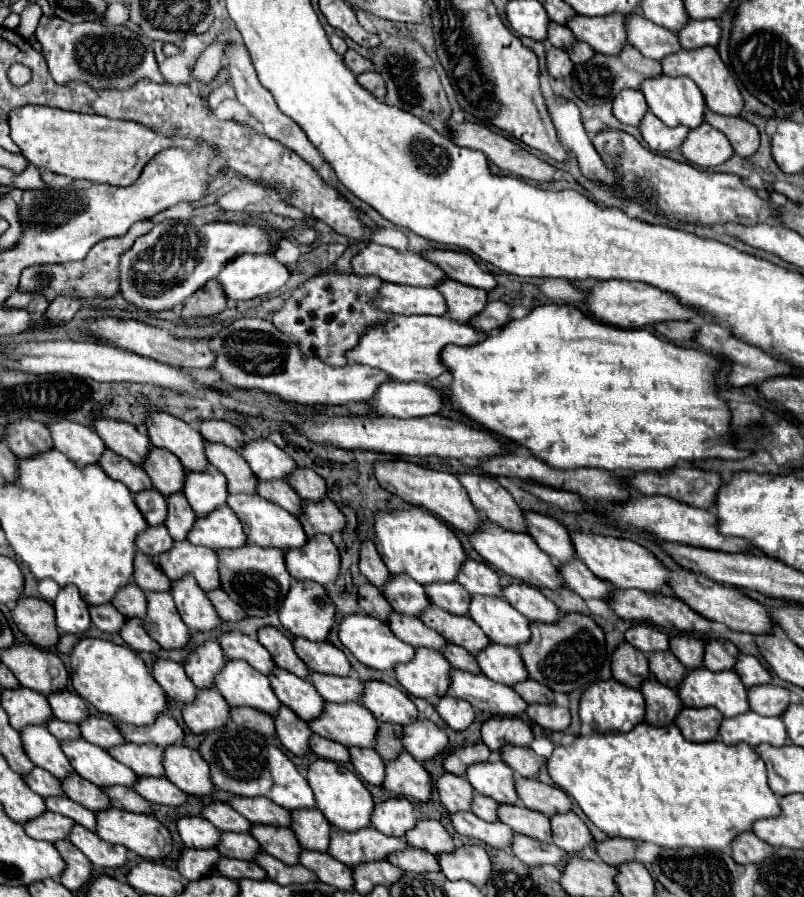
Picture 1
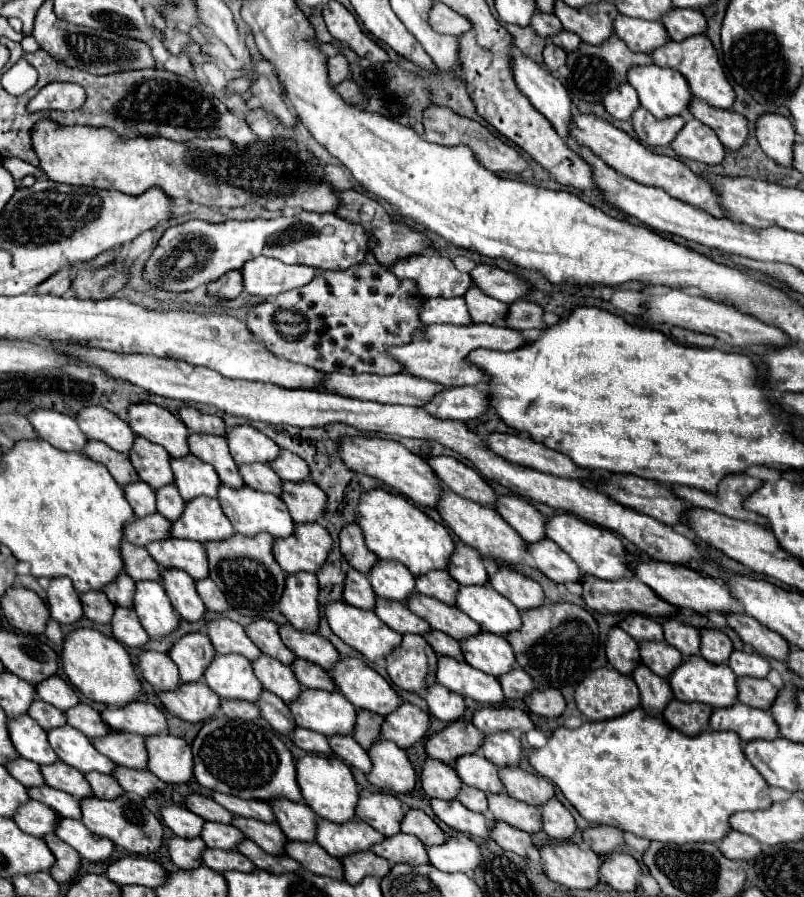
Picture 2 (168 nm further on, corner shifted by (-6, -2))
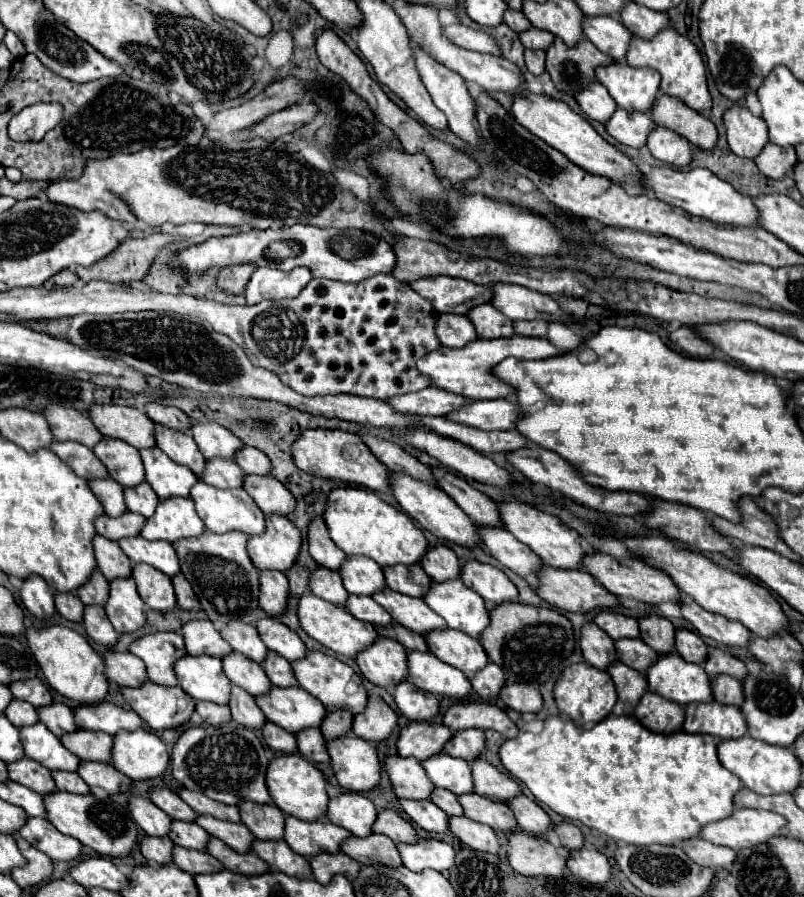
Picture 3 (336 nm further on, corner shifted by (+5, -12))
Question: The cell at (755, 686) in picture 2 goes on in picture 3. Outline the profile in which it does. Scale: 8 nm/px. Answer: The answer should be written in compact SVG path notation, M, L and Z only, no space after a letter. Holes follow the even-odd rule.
M711 677L711 689L715 693L715 701L725 703L725 705L735 705L739 707L743 703L743 687L737 679L733 677Z

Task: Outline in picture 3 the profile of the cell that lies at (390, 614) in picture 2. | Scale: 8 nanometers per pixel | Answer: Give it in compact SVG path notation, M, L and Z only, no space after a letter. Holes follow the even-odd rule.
M349 595L347 601L345 601L345 609L351 611L353 617L357 617L361 621L367 621L371 625L387 625L387 623L391 623L389 613L369 597L351 597Z

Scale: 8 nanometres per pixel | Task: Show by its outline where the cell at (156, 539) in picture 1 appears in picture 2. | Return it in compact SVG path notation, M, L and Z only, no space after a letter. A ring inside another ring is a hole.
M154 513L150 517L136 519L126 525L126 539L138 547L146 547L152 541L164 541L170 539L170 527L172 523L162 517L160 513Z

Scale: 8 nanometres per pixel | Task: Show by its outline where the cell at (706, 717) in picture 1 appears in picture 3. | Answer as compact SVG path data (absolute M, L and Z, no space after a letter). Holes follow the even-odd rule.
M645 691L639 705L635 707L633 715L643 723L649 731L655 733L675 733L681 731L683 719L685 719L685 707L675 705L673 701L667 701L651 691Z

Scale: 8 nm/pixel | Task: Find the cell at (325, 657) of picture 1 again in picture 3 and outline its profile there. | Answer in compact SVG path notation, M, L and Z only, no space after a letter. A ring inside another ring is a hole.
M263 617L257 621L257 631L267 649L283 655L287 661L297 661L307 653L305 643L295 631L277 621L275 617Z

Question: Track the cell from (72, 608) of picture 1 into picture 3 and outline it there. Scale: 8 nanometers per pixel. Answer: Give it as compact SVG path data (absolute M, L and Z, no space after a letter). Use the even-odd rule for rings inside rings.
M27 577L19 589L21 603L39 619L49 619L55 613L53 591L43 581L43 577Z

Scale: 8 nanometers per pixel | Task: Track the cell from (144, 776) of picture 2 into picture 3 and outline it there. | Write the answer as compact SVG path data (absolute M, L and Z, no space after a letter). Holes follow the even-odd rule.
M81 761L77 769L79 777L93 789L99 787L105 793L125 793L131 785L131 779L119 773L113 765L109 763L95 763L95 761Z

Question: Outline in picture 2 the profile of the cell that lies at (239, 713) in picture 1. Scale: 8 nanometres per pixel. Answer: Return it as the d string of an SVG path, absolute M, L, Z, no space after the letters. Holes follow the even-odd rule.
M222 699L222 713L230 719L244 719L244 721L256 721L260 719L260 711L256 703L248 701L232 701L232 699Z

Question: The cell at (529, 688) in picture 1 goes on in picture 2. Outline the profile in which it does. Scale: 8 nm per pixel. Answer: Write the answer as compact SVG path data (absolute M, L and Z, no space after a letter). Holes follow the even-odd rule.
M522 669L510 671L510 673L502 675L498 681L504 689L506 699L524 699L526 691L534 691L534 687L536 687L534 681L530 679L530 675L526 675L526 671L522 671Z

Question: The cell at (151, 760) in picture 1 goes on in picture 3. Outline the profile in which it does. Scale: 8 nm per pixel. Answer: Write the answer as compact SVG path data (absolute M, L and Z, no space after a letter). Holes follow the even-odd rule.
M75 729L75 733L69 733L67 737L61 737L61 743L63 743L73 755L77 755L79 759L111 763L113 737L107 735L107 733Z

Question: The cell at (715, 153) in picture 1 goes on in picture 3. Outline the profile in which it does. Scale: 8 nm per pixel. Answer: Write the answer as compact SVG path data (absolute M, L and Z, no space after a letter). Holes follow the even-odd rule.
M655 127L647 137L647 147L651 155L663 163L669 163L675 167L683 167L691 163L693 145L671 129Z

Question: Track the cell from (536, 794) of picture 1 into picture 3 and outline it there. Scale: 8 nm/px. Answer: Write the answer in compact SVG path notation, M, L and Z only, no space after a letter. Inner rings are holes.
M477 757L471 763L471 775L473 775L473 791L481 797L493 799L493 801L509 801L519 795L519 785L505 773L501 773L497 767L487 763L485 759Z

